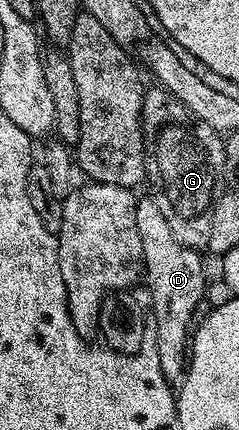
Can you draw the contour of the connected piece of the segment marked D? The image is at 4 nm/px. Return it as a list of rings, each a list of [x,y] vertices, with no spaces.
[[[153,197],[140,198],[135,204],[137,217],[137,237],[141,237],[143,250],[142,270],[145,283],[151,290],[151,307],[155,310],[155,356],[159,358],[159,372],[167,382],[175,385],[182,380],[189,366],[189,332],[192,330],[191,318],[197,301],[205,297],[208,276],[203,276],[203,259],[198,250],[181,245],[169,229],[157,201]]]

